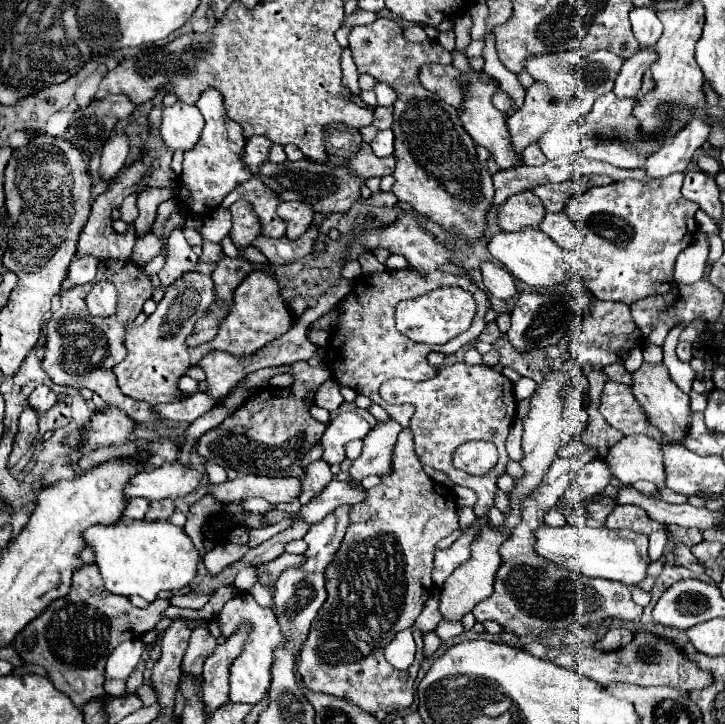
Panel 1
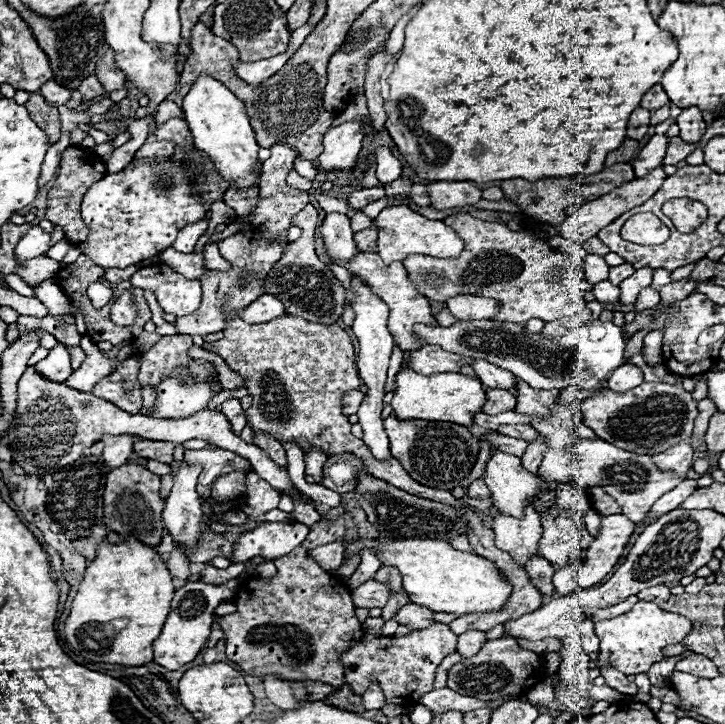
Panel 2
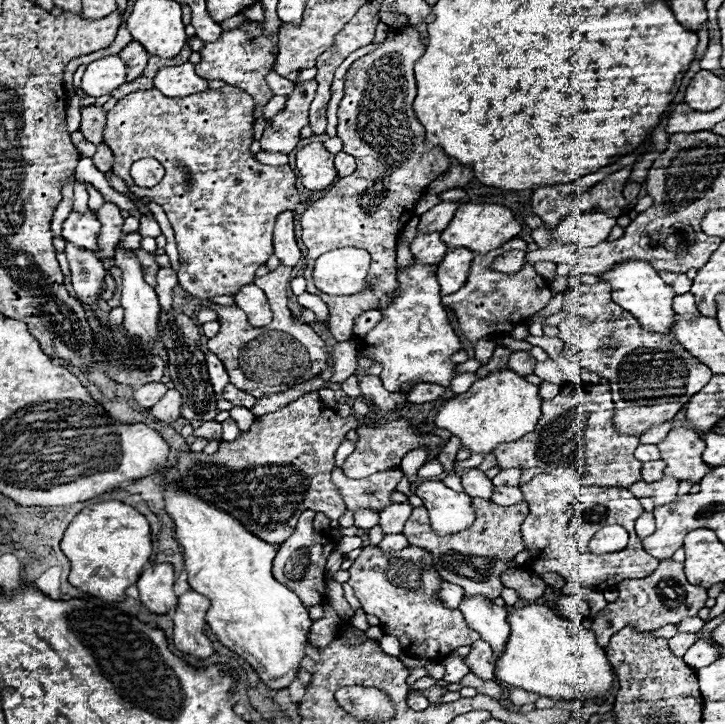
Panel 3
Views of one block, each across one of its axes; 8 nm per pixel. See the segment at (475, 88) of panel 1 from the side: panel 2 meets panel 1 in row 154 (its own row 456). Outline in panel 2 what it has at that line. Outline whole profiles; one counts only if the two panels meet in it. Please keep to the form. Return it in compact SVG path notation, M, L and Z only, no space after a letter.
M498 452L488 460L484 482L492 492L492 506L514 518L520 518L526 504L534 504L548 490L538 474L524 470L522 460L506 452Z

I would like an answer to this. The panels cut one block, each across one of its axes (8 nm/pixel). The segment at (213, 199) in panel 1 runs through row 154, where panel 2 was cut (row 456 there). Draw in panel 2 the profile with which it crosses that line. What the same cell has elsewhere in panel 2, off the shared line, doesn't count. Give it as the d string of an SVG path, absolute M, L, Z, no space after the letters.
M208 444L202 450L186 450L184 462L190 466L202 468L198 476L198 486L196 486L202 498L210 498L210 484L214 484L222 474L234 472L234 470L246 470L246 472L252 470L252 466L246 464L246 458L230 450L222 450L220 446L214 446L214 444Z

